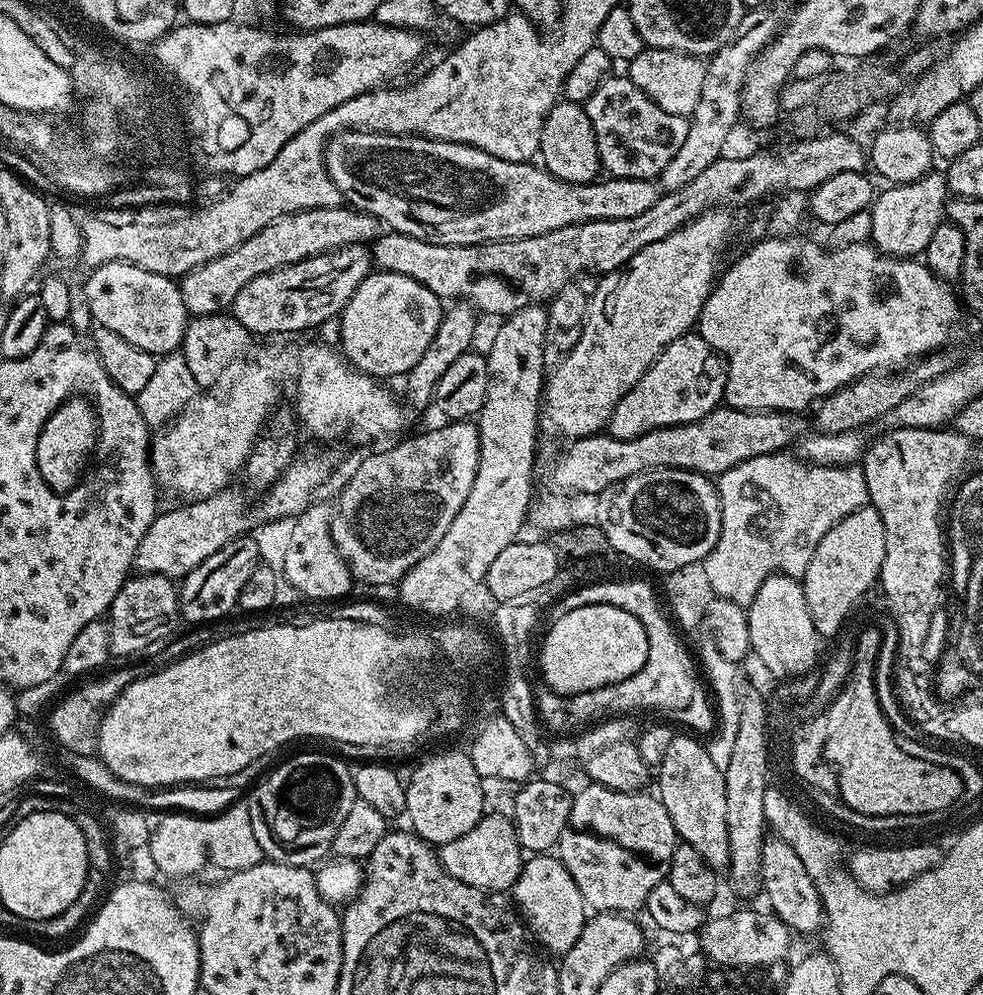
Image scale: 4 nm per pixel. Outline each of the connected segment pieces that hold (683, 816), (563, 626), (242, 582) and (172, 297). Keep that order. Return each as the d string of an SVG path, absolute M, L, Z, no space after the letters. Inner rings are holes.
M673 735L665 757L658 765L657 797L674 822L677 837L698 850L698 854L717 870L729 862L729 834L725 825L726 788L724 772L711 754L691 735Z
M587 604L578 606L578 610L570 610L566 614L556 616L553 624L549 626L548 633L544 636L544 645L539 645L540 672L544 675L543 683L553 688L563 696L582 694L586 690L594 690L598 686L610 686L614 682L622 682L642 666L646 666L646 654L648 653L648 639L646 630L642 630L642 622L634 618L634 614L626 614L618 606L609 604Z
M252 538L231 540L222 550L210 554L189 576L183 577L179 585L180 614L185 621L192 624L212 624L223 616L228 616L239 605L240 591L246 586L246 578L254 574L261 563L260 548Z
M109 260L106 264L95 265L89 272L92 273L89 274L88 281L84 280L82 285L96 324L106 326L106 330L114 330L114 334L122 334L126 342L138 346L138 350L151 352L157 358L167 356L183 345L190 314L182 302L180 285L173 277L142 270L138 266L127 264L125 260Z

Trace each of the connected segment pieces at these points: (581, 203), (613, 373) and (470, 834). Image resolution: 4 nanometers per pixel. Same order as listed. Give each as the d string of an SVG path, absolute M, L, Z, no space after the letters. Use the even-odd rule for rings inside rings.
M349 130L333 136L324 146L324 165L341 197L351 207L378 218L381 225L393 232L435 244L488 244L491 240L546 234L588 220L625 220L650 210L662 195L651 180L618 176L591 184L571 184L551 176L543 167L535 168L535 163L515 164L494 158L471 144L431 140L428 136L395 136L389 132Z
M709 210L697 216L690 223L682 225L674 234L654 242L624 267L599 277L596 292L589 302L588 316L584 320L581 336L577 344L561 355L556 368L547 373L540 410L540 428L543 431L557 432L567 438L595 436L607 425L614 414L614 406L646 374L646 370L660 357L682 334L697 327L700 311L717 277L716 263L720 260L720 251L728 244L728 235L732 232L732 216L728 210Z
M481 815L474 830L466 830L462 838L454 838L454 842L439 845L438 855L446 874L458 878L458 882L480 888L484 892L504 894L516 885L526 856L520 847L520 839L516 837L516 826L511 819L507 815L488 815Z

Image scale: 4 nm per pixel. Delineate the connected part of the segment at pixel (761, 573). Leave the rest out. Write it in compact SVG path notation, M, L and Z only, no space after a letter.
M784 452L742 462L723 472L715 485L720 494L722 526L714 550L706 554L703 563L713 597L745 606L754 602L766 578L777 574L804 577L810 558L814 558L814 550L818 550L818 542L822 542L822 538L826 538L828 531L842 522L842 518L869 503L863 467L810 464Z

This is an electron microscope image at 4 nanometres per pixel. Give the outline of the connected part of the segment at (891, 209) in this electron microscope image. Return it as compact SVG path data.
M933 170L913 183L885 187L885 192L873 199L870 205L871 243L876 251L900 259L914 258L924 252L934 230L943 223L948 201L947 177L941 171L938 172Z

